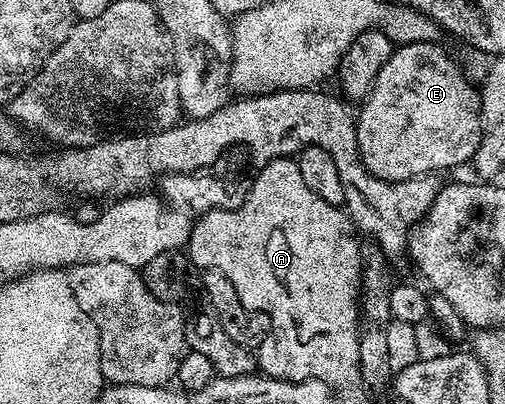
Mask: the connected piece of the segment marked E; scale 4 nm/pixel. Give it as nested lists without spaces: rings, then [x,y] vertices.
[[[409,42],[400,44],[393,49],[392,55],[386,60],[386,64],[382,64],[382,72],[378,72],[378,76],[374,80],[372,90],[367,98],[364,99],[358,110],[356,118],[356,131],[358,132],[358,148],[360,149],[360,159],[364,162],[369,174],[373,174],[375,178],[381,178],[387,182],[401,182],[407,178],[417,178],[419,174],[431,174],[433,172],[441,172],[440,170],[448,170],[451,166],[460,166],[471,163],[472,157],[476,155],[476,149],[480,143],[482,136],[482,124],[480,123],[480,91],[474,85],[468,83],[466,75],[460,71],[460,66],[452,58],[443,58],[440,55],[439,45],[436,42]]]

